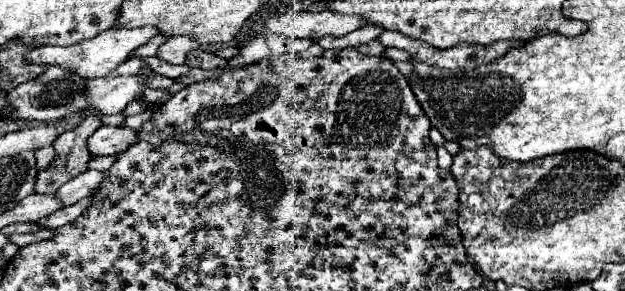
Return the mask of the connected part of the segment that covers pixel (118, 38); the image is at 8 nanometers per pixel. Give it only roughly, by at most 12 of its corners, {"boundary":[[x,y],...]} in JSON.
{"boundary":[[111,28],[71,46],[37,46],[27,60],[107,76],[159,30]]}

